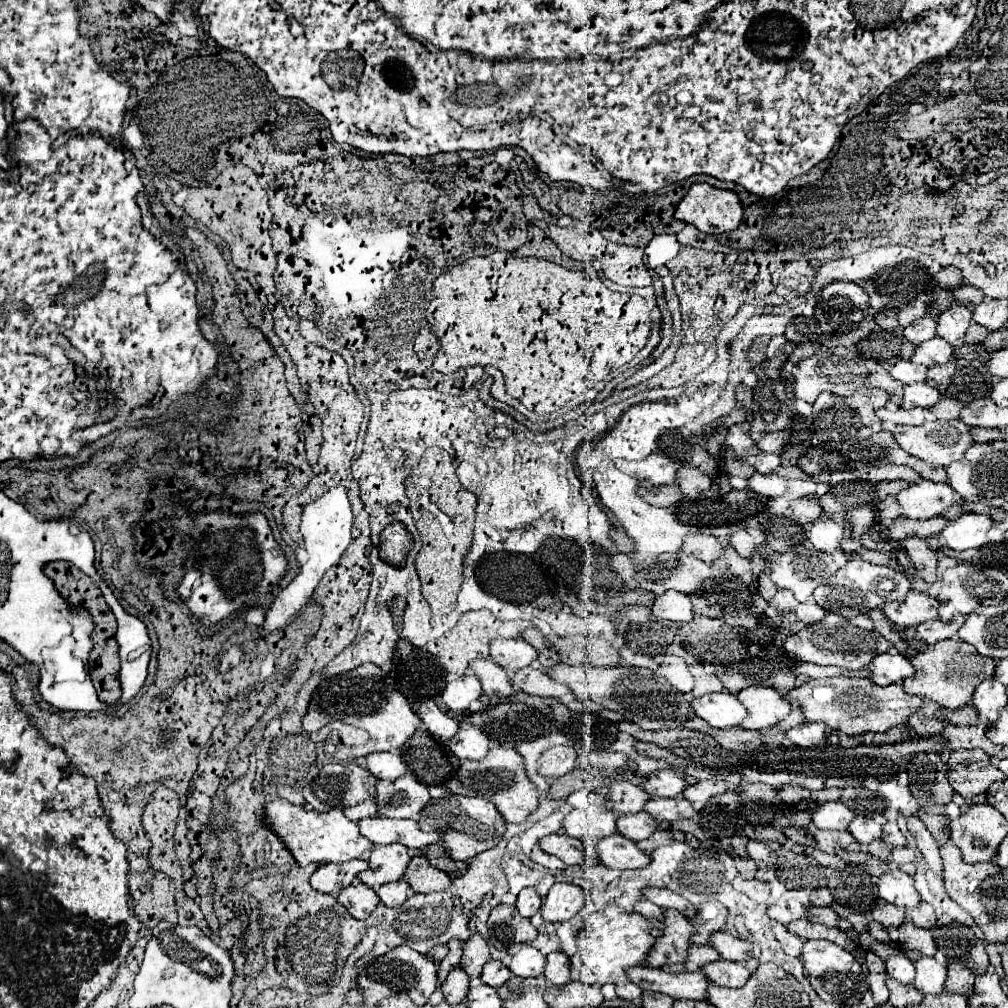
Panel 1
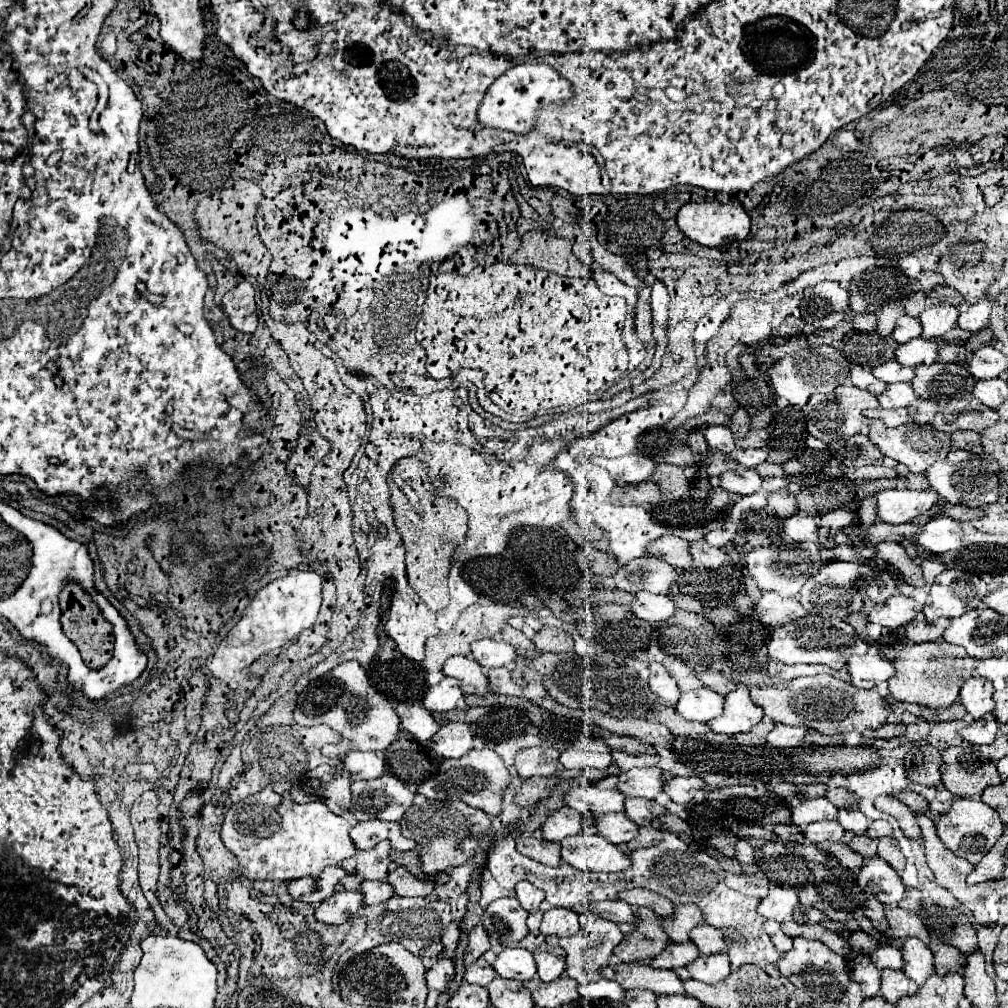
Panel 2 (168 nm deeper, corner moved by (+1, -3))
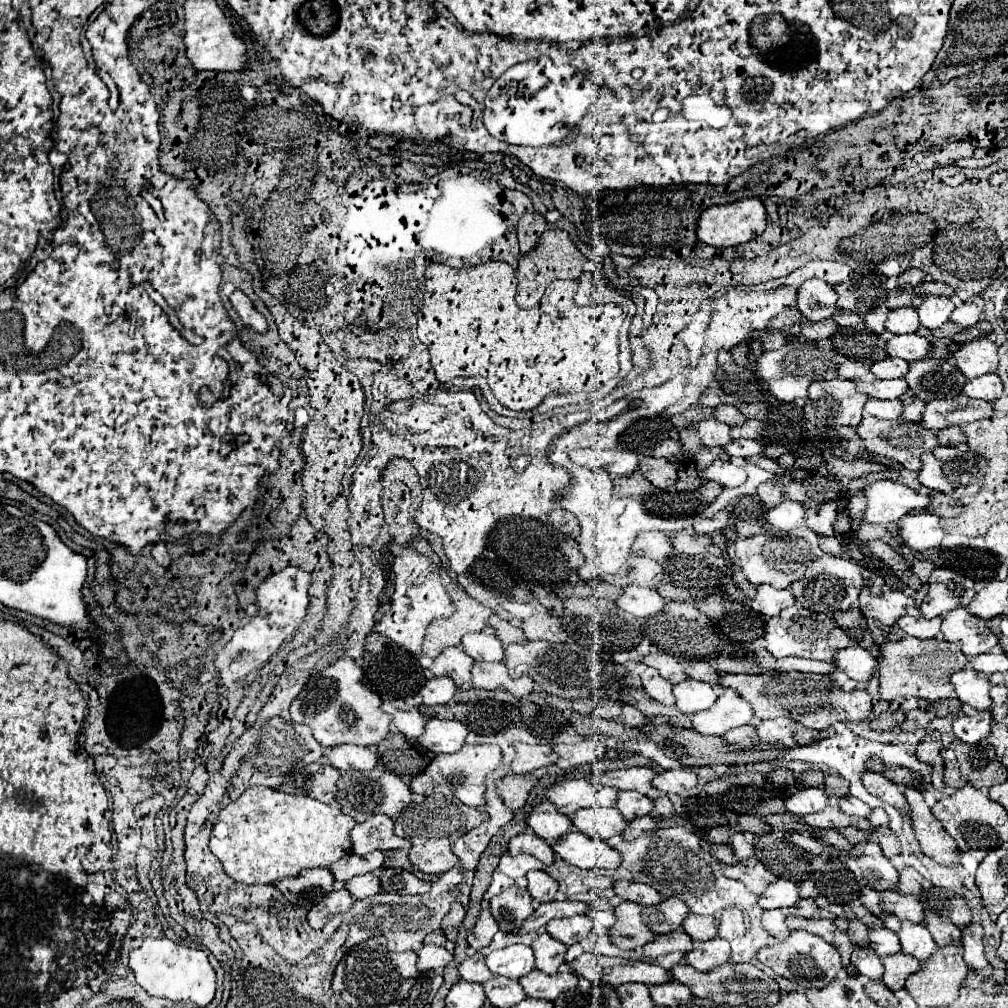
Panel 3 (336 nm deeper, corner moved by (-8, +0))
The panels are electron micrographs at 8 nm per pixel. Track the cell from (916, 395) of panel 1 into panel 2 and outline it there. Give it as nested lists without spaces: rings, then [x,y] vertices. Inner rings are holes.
[[[887,384],[885,392],[877,396],[881,408],[899,408],[899,406],[909,406],[913,400],[919,396],[913,392],[911,384]]]

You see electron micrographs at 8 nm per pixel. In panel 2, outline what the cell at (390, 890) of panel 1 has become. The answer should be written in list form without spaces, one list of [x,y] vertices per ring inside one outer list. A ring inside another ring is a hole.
[[[367,880],[361,884],[361,894],[363,894],[363,904],[381,904],[385,900],[389,900],[391,896],[395,896],[393,888],[385,882],[377,882],[377,880]]]

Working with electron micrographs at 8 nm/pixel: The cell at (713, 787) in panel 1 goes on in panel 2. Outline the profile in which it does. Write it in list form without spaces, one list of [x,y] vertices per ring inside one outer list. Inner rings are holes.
[[[673,776],[665,782],[663,792],[677,804],[687,804],[695,798],[695,794],[703,788],[703,780],[699,776]]]

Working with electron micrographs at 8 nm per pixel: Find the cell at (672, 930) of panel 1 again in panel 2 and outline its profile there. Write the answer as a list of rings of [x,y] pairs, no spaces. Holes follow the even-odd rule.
[[[635,908],[639,912],[639,924],[635,924],[633,932],[629,932],[615,948],[613,954],[621,962],[637,962],[651,960],[659,952],[665,950],[669,938],[661,928],[659,916],[649,908]]]

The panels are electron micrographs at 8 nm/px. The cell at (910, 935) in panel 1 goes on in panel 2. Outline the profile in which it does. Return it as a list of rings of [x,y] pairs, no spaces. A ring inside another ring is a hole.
[[[885,906],[885,916],[889,920],[889,928],[891,934],[895,938],[907,938],[907,936],[915,936],[919,940],[923,940],[925,944],[929,944],[929,932],[923,926],[923,920],[915,914],[915,912],[907,912],[901,910],[899,906]]]

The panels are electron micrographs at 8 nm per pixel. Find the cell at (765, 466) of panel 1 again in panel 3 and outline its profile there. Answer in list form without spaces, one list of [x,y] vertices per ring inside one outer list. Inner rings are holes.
[[[735,439],[722,448],[728,455],[736,457],[748,457],[763,453],[762,443],[750,439]]]

